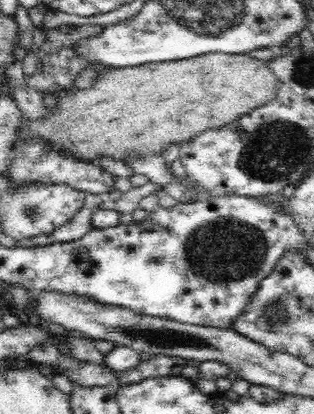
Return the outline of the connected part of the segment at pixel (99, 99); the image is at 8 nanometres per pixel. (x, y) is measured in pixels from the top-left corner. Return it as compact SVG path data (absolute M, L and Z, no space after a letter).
M208 53L202 57L154 65L137 65L136 67L113 68L97 78L98 83L88 91L74 91L70 97L62 97L58 113L48 113L46 121L24 123L22 135L40 135L50 139L50 143L66 147L82 159L94 159L100 153L124 159L126 155L144 155L145 157L161 155L164 147L170 148L170 141L192 139L202 129L222 127L258 105L276 98L278 76L265 61L248 57L248 55L224 55Z

